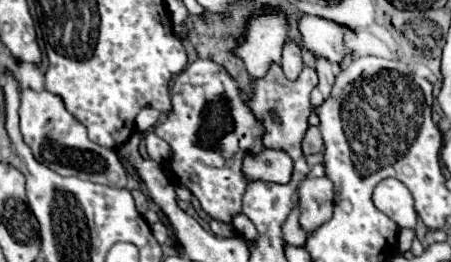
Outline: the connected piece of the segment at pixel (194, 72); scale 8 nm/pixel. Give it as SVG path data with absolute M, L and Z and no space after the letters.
M197 59L187 65L173 79L169 93L173 101L169 129L155 129L173 149L167 169L175 183L185 185L199 199L205 213L219 221L231 221L241 211L241 197L249 183L241 173L241 161L247 153L263 149L261 125L239 97L235 79L213 61Z

